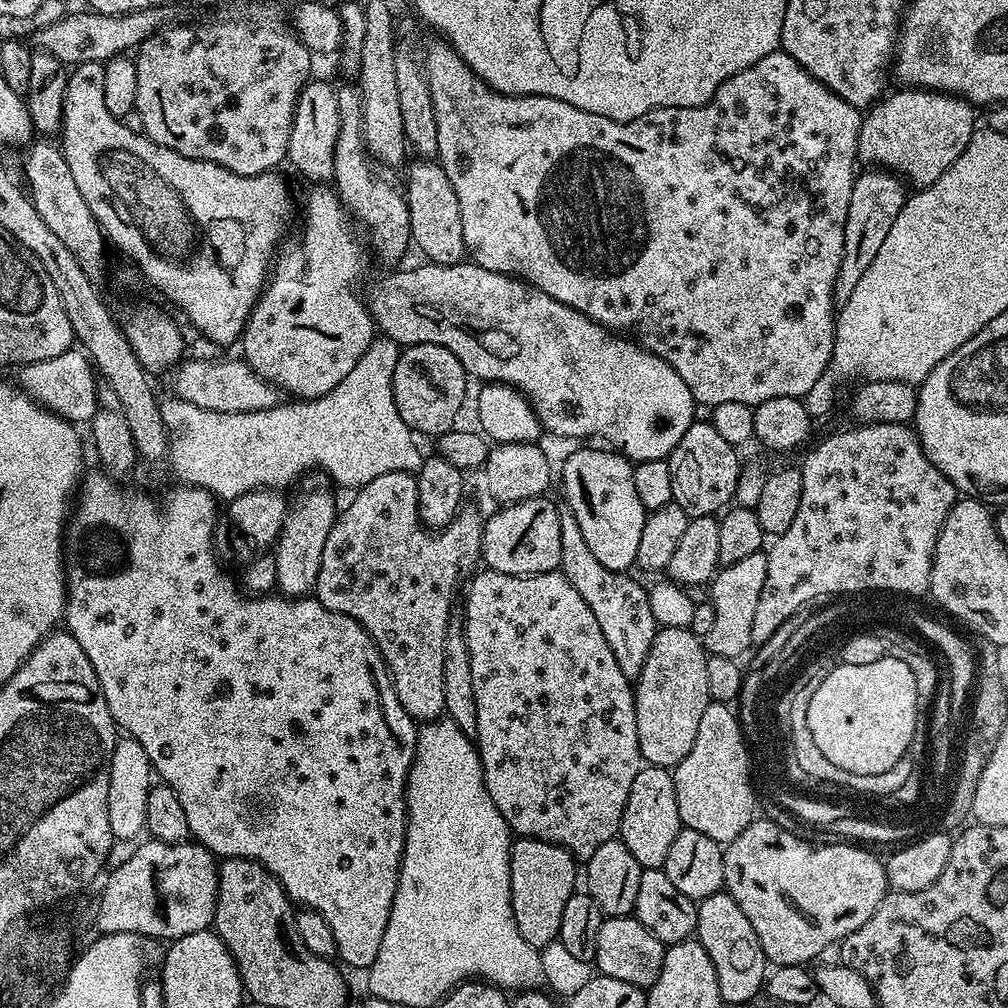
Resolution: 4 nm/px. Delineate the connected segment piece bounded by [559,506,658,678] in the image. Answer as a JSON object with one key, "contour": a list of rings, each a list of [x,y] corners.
{"contour":[[[568,506],[560,508],[560,525],[562,526],[562,558],[559,571],[571,582],[574,590],[586,598],[590,610],[594,610],[594,618],[598,618],[598,626],[602,626],[602,634],[606,634],[606,642],[610,642],[610,650],[614,650],[614,658],[618,658],[618,666],[630,678],[639,677],[642,666],[646,662],[646,654],[650,654],[650,646],[654,646],[654,638],[658,625],[648,601],[649,589],[639,584],[628,572],[606,570],[598,558],[586,546],[586,538],[582,538],[582,526]]]}

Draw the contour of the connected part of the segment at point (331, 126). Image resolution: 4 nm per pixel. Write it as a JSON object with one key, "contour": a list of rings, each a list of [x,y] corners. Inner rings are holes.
{"contour":[[[309,79],[298,94],[286,160],[289,165],[292,163],[306,179],[316,180],[312,182],[328,182],[332,180],[334,150],[338,146],[340,107],[336,101],[337,89],[331,88],[324,80],[316,79]]]}

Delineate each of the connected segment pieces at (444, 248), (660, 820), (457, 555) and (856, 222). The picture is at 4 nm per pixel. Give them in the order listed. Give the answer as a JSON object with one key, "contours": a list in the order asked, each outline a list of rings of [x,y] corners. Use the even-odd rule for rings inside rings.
{"contours":[[[[416,158],[413,161],[412,165],[407,165],[406,195],[414,248],[430,264],[450,266],[465,263],[468,247],[462,234],[462,210],[458,194],[454,194],[454,186],[450,186],[450,178],[446,178],[446,170],[432,158]]],[[[641,767],[638,778],[634,778],[634,786],[630,786],[630,798],[626,798],[618,833],[626,850],[630,850],[630,854],[634,854],[641,869],[663,868],[666,854],[681,827],[672,772],[667,768]]],[[[391,472],[390,474],[381,474],[374,478],[374,482],[366,482],[355,493],[356,496],[348,505],[343,505],[342,511],[337,515],[334,526],[330,530],[330,538],[326,538],[326,547],[322,549],[322,566],[318,570],[318,578],[314,589],[315,599],[320,601],[322,606],[326,606],[332,612],[340,612],[343,616],[348,616],[356,620],[367,630],[372,637],[376,647],[380,649],[384,665],[392,673],[392,685],[398,694],[398,702],[412,715],[413,720],[417,722],[431,722],[441,719],[445,715],[444,703],[446,694],[444,693],[444,655],[446,654],[446,644],[448,638],[448,626],[453,623],[452,603],[456,600],[456,591],[461,591],[462,580],[460,584],[460,575],[463,572],[471,573],[477,567],[478,561],[482,556],[484,546],[484,522],[485,517],[479,516],[474,509],[465,507],[457,515],[452,523],[447,524],[443,530],[433,530],[426,528],[420,520],[420,507],[418,506],[418,482],[415,475],[411,472]]],[[[887,170],[864,171],[857,175],[850,190],[850,206],[846,210],[844,227],[844,250],[836,279],[835,303],[837,305],[846,303],[850,294],[854,294],[862,274],[866,274],[870,262],[874,262],[874,257],[882,247],[882,241],[885,240],[886,234],[890,234],[890,226],[894,226],[894,218],[898,218],[902,206],[909,197],[909,193],[904,192],[905,181],[899,175]]]]}

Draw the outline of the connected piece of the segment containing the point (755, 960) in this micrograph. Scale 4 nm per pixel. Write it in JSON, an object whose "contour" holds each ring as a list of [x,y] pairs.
{"contour":[[[721,890],[697,903],[694,936],[714,962],[720,998],[725,1005],[748,1004],[759,992],[761,995],[766,984],[770,961],[764,954],[764,947],[750,918],[746,918],[742,906],[738,906],[738,902],[730,893]]]}

